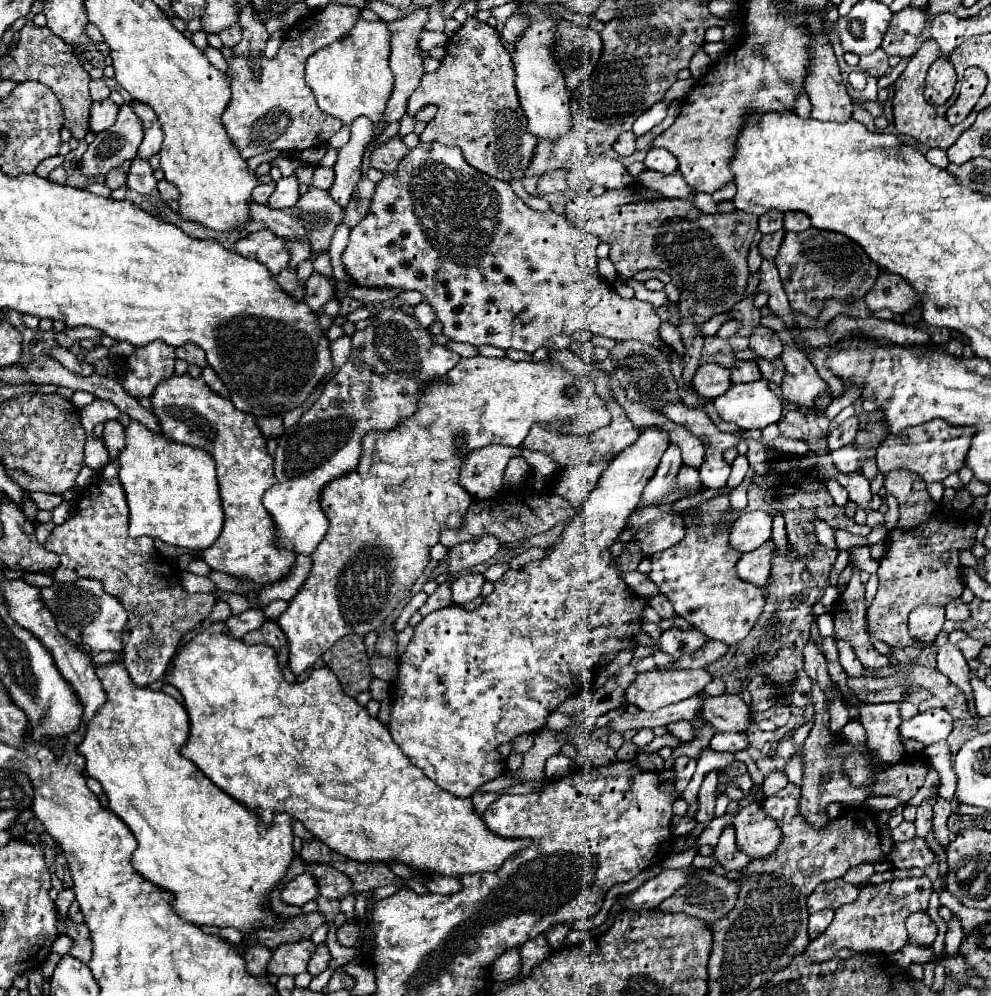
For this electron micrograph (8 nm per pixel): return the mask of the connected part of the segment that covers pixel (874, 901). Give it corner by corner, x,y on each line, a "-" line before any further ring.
927,876
901,878
893,882
883,882
877,886
875,884
865,886
861,888
861,894
857,896
855,902
839,906
835,910
835,918
829,924
829,928
809,942
803,956
813,964
821,964
831,960
837,954
837,950
843,950
843,948
849,948
855,952
867,952
867,950
879,950
885,954
897,952
907,944
905,918
911,912
925,910
929,906
931,892
933,892
933,884

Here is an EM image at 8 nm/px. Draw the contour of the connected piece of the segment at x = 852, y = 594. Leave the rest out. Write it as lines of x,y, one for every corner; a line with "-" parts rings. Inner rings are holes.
851,580
839,594
833,606
835,640
845,640
851,644
855,656
867,668
889,666
889,658
879,654
865,630
865,586
861,580

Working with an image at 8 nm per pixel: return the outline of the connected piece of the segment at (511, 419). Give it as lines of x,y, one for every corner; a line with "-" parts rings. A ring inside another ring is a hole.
473,356
473,358
461,358
459,364
449,370
447,380
433,380
425,386
425,390
421,390
417,394
417,410
415,414
411,414
409,418
403,418
395,428
391,430
371,430
363,436
361,440
361,458
355,470
351,470
349,474
343,474
335,480
331,480
323,490
321,490
321,508
325,512
325,516
329,518
329,530
325,534
325,538
321,540
321,544
317,546
317,550
311,554
313,566
311,572
305,580
305,584
299,588
299,592
289,600
287,610
277,618
277,624
281,626
281,630
285,632
287,640
289,640
289,668
295,676
299,676
303,670
307,670
309,666
313,666
339,638
351,634
351,632
371,632
377,630
385,618
391,614
391,610
409,596
409,590
413,586
413,582
423,574
427,562
429,562
429,550
431,546
435,546
439,542
439,534
443,530
453,530
453,528
461,528
463,520
465,520
465,512
469,508
469,504
473,502
471,494
465,492
465,488
459,484
459,472
461,466
465,462
465,456
469,456
469,452
491,446
491,444
513,444
513,446
521,446
525,436
529,434
529,428
537,422
549,424
553,430
561,430
561,432
575,432
575,434
591,434
593,430
609,424
611,414
607,412
607,408
603,406
605,402
595,394
595,384
585,380
585,376
573,376
571,372
559,368
557,364
549,366
547,360
545,362
513,362
507,356
505,358
485,358
485,356
-
567,418
579,418
579,428
559,428
561,420

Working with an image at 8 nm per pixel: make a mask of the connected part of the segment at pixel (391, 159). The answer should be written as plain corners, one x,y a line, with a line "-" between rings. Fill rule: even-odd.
395,136
371,152
371,166
385,174
393,172
397,168
397,164
401,162
401,158
405,156
405,152
407,152
405,142
399,136

